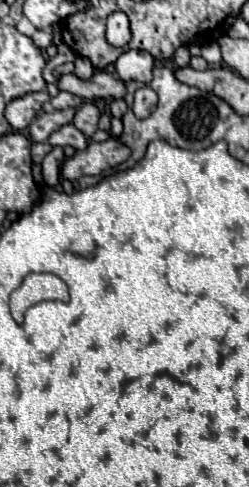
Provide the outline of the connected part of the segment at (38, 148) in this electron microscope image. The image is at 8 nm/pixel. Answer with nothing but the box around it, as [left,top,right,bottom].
[32,143,52,165]

